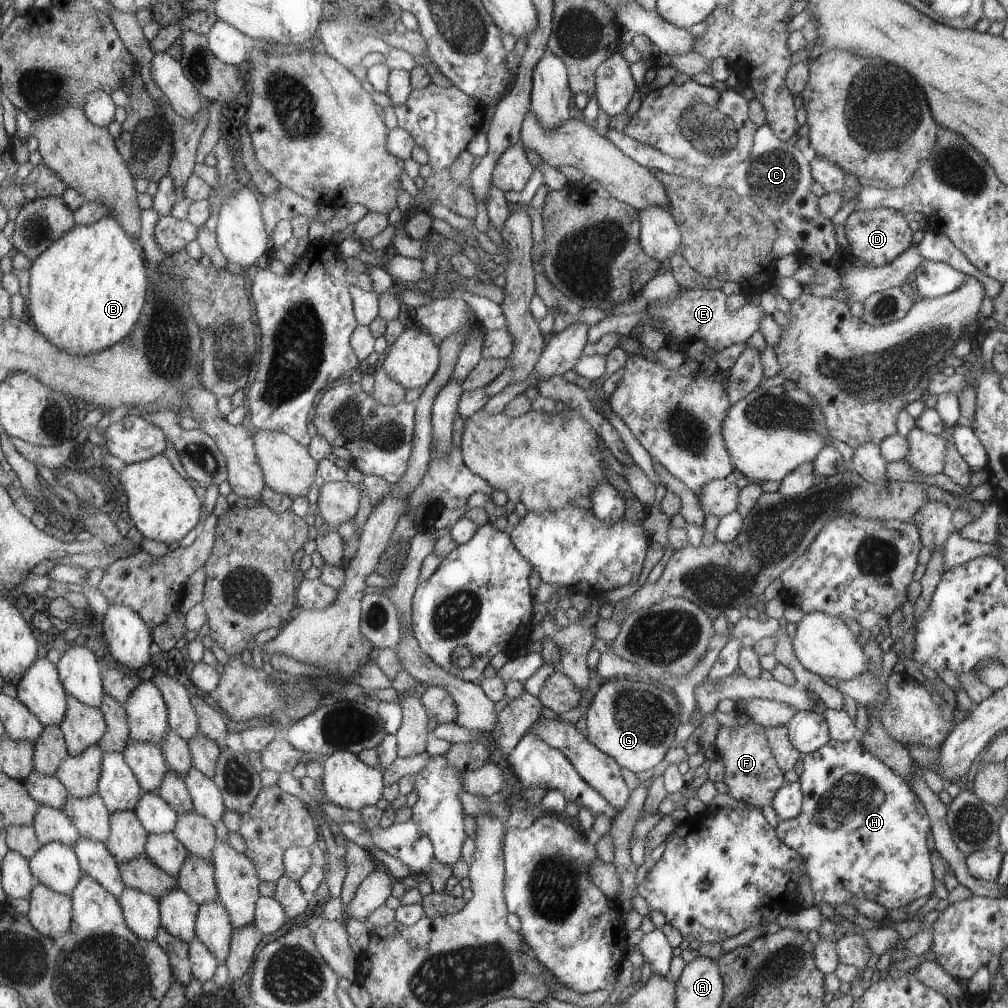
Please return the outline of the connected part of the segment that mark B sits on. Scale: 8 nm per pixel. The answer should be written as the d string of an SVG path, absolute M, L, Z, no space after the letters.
M108 215L90 225L75 224L66 235L62 236L59 240L56 240L55 243L43 253L43 255L33 261L32 268L29 270L30 290L28 290L28 292L30 295L26 298L27 320L31 322L34 327L38 328L39 332L42 333L47 340L50 340L57 348L63 349L72 355L88 356L94 352L104 351L105 349L115 347L116 344L122 343L130 335L130 331L134 330L139 323L139 317L143 313L150 284L150 277L148 277L147 270L147 260L139 240L132 239L126 228L124 228L123 225L120 225L119 221L115 220L115 216Z

